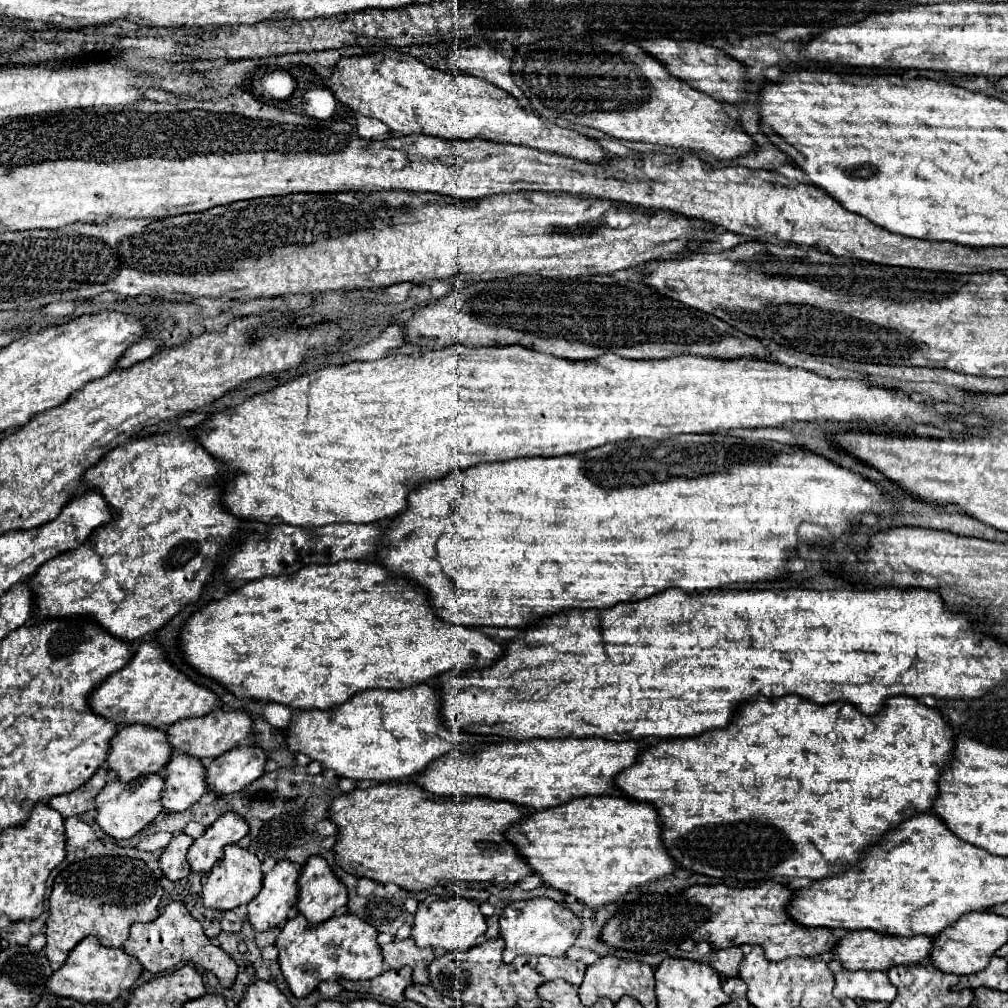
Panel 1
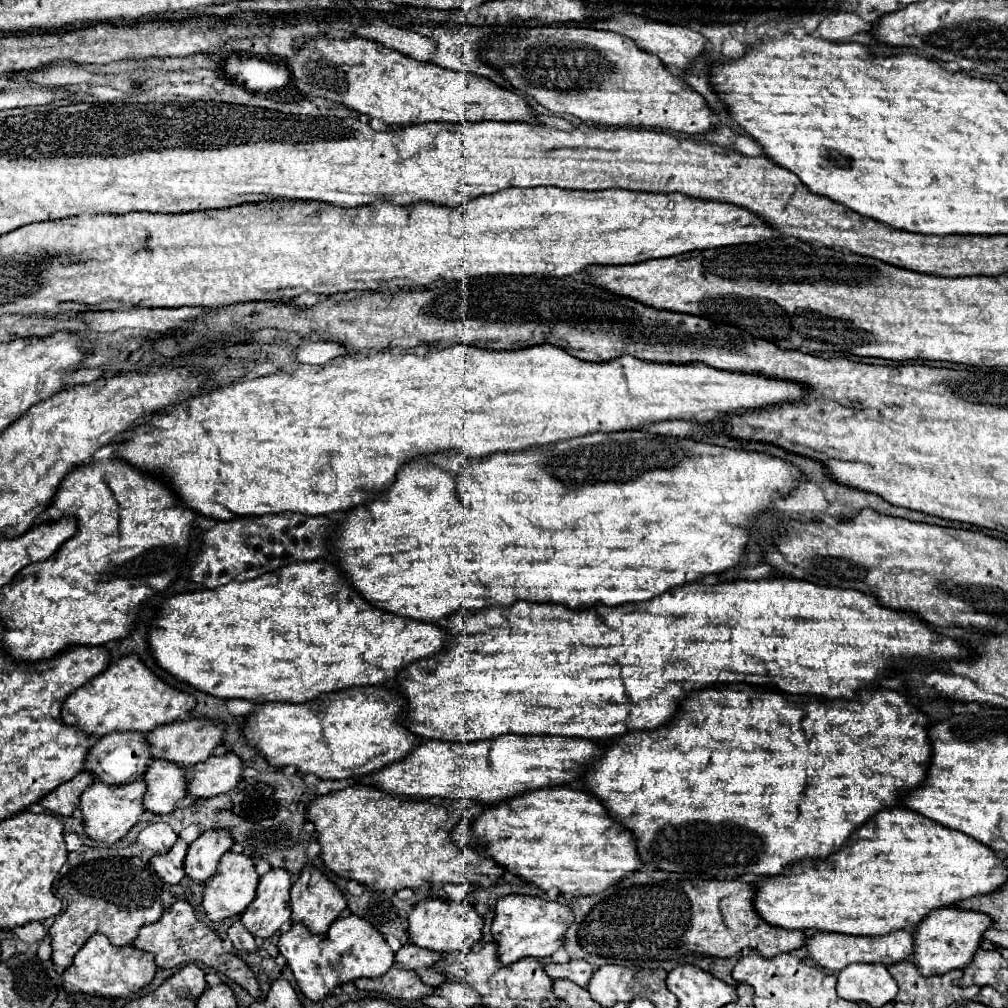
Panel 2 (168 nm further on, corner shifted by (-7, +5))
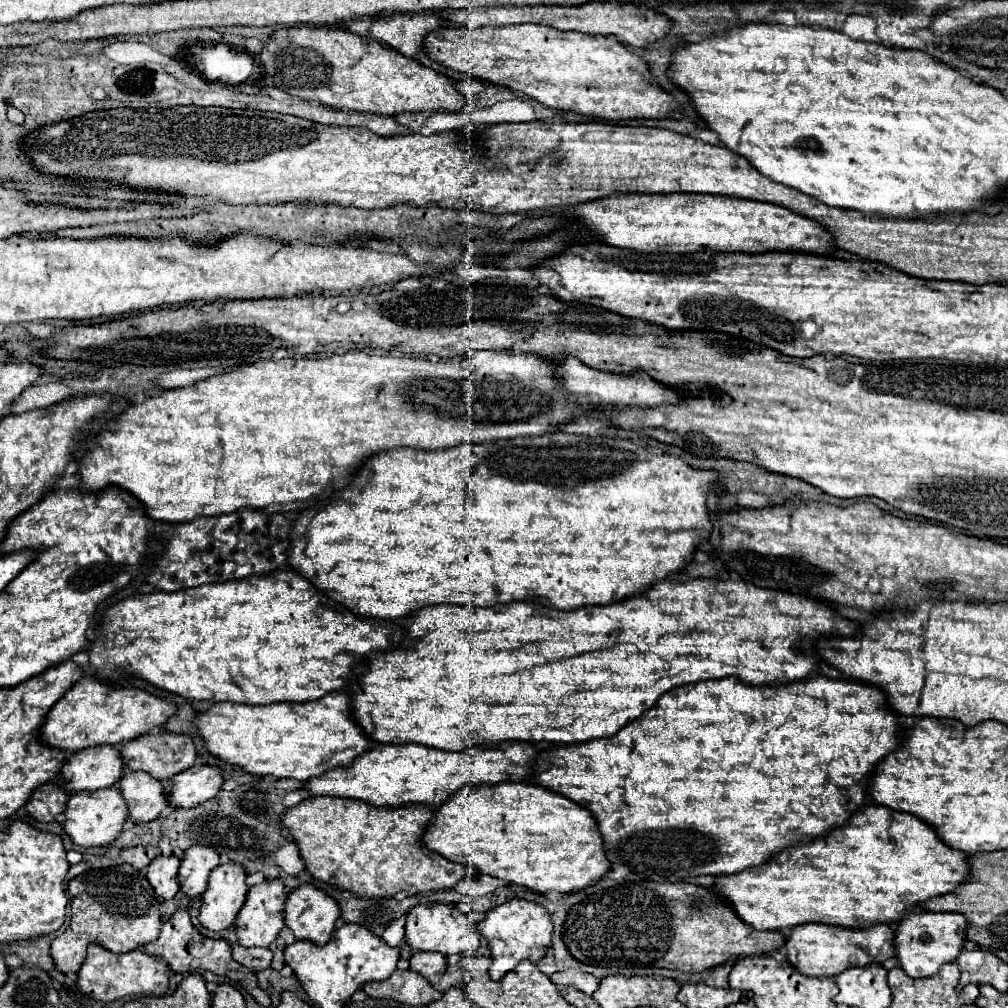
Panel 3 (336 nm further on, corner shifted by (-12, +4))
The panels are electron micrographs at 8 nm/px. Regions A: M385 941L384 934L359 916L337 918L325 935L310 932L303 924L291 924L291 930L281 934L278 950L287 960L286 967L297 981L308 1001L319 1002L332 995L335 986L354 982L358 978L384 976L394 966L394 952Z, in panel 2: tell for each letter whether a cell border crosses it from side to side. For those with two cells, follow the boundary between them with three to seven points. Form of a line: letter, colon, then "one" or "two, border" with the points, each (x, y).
A: one

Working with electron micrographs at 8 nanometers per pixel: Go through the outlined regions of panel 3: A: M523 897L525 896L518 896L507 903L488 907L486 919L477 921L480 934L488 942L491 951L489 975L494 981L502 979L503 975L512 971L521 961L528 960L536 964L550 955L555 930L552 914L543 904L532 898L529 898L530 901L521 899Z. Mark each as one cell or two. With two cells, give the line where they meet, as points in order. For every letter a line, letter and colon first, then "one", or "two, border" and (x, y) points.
A: one

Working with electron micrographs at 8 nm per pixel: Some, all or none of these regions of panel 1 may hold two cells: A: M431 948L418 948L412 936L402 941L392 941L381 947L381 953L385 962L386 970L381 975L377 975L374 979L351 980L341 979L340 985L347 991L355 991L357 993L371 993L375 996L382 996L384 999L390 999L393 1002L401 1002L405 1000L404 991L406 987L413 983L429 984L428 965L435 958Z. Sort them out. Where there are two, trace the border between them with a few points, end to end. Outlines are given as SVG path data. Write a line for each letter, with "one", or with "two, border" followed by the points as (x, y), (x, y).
A: two, border (386, 969), (407, 965), (411, 969), (411, 979), (413, 982)

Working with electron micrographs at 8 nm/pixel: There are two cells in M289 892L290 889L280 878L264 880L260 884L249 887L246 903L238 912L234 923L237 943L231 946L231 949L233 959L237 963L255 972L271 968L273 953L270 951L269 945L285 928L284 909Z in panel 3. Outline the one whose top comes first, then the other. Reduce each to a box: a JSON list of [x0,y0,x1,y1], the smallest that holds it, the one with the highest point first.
[[234,878,290,948],[231,942,273,972]]

